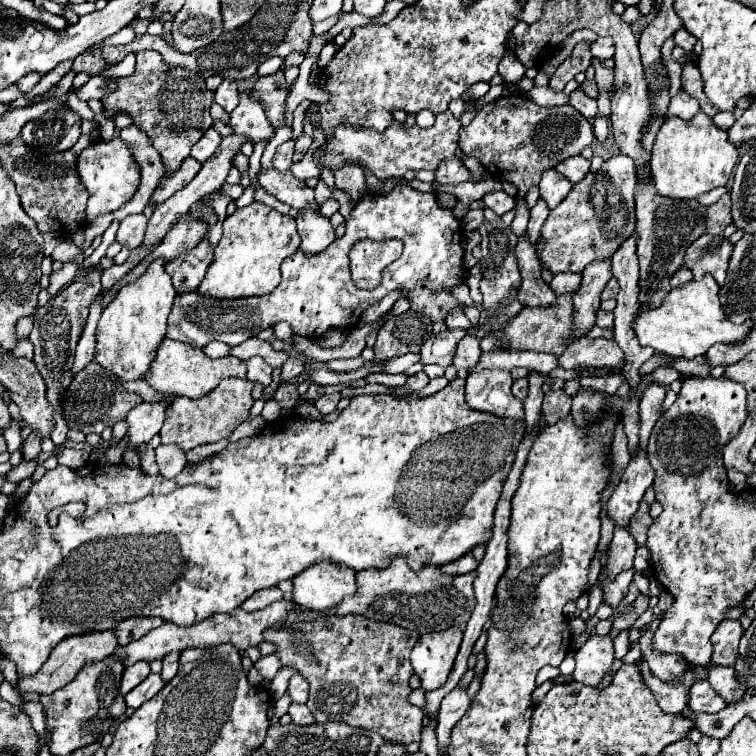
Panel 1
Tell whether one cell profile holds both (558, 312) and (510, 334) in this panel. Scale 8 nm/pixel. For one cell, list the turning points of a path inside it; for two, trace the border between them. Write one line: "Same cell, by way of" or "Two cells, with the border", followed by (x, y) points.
Same cell, by way of (533, 318)

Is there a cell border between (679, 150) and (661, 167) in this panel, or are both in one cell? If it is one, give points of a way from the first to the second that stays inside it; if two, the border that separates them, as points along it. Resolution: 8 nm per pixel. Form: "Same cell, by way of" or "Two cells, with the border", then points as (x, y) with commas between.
Same cell, by way of (671, 161)

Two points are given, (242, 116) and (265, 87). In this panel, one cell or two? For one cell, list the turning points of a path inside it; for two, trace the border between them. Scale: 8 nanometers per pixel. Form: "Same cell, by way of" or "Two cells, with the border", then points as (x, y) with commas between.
Two cells, with the border (251, 91), (251, 95), (262, 104), (270, 124), (275, 129)

